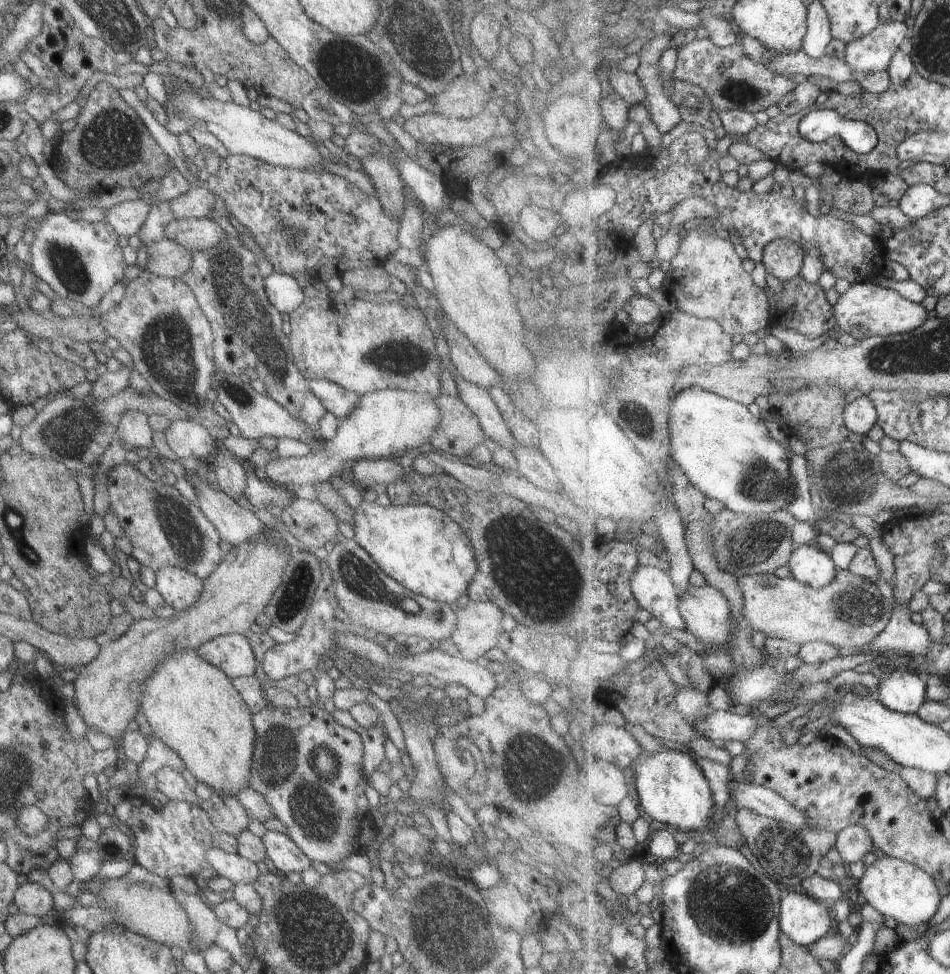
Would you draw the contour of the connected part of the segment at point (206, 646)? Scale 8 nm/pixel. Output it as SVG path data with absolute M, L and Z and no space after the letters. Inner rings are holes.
M217 635L196 648L201 660L216 666L225 676L253 677L258 672L253 651L244 635Z

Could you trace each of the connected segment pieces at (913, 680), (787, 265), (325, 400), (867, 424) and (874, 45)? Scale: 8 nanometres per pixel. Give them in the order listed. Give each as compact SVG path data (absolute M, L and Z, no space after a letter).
M887 669L878 672L877 697L894 711L914 715L927 698L926 678L909 669Z
M777 239L765 247L762 264L766 272L786 283L801 272L803 254L804 250L789 239Z
M307 379L309 390L321 401L323 408L337 419L347 416L360 397L354 392L345 390L337 383L323 379Z
M867 395L857 397L848 404L844 421L851 432L867 434L875 424L879 423L876 404Z
M903 21L880 23L873 32L845 46L845 60L851 69L888 72L893 55L909 44L911 30Z

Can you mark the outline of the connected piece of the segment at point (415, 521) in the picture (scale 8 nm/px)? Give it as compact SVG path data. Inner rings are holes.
M362 501L353 509L354 540L390 579L415 594L447 603L466 594L477 563L469 539L442 510L428 504L378 505Z

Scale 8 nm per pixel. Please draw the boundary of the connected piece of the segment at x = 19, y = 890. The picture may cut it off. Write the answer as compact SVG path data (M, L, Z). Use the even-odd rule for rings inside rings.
M26 881L19 885L12 894L12 904L19 913L43 916L53 907L51 893L40 884Z

